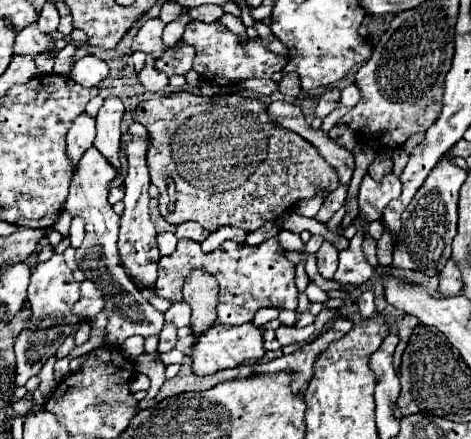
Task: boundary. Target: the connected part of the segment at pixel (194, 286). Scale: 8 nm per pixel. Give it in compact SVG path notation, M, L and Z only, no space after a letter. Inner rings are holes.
M193 270L183 286L183 298L191 306L191 328L195 336L215 324L217 320L217 280L205 270Z

